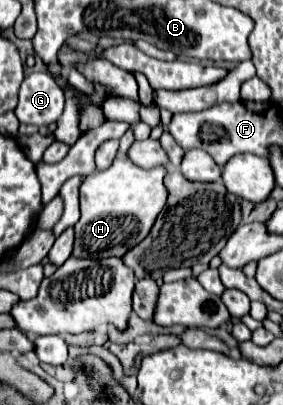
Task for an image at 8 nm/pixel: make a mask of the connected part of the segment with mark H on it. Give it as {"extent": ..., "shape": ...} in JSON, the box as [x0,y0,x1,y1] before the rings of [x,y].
{"extent":[74,159,168,259],"shape":[[[114,159],[104,171],[94,171],[84,177],[80,185],[80,211],[82,217],[76,223],[74,257],[104,259],[122,257],[128,249],[138,245],[152,229],[160,209],[164,209],[168,193],[162,183],[166,175],[164,167],[150,171],[140,169],[130,159]]]}

